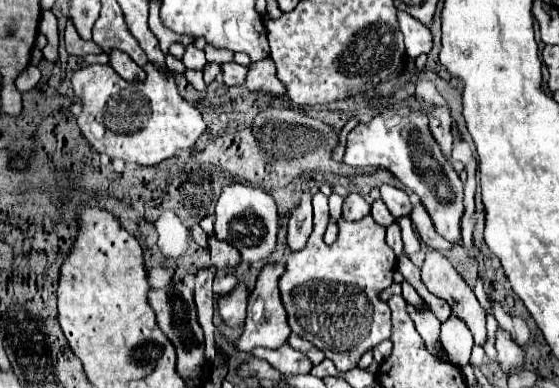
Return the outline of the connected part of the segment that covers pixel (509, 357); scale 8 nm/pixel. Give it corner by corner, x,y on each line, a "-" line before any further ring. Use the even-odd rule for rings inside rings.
497,330
497,354
499,354
499,364
503,372
509,372
513,366
523,364
523,350
511,342
509,334
505,330

